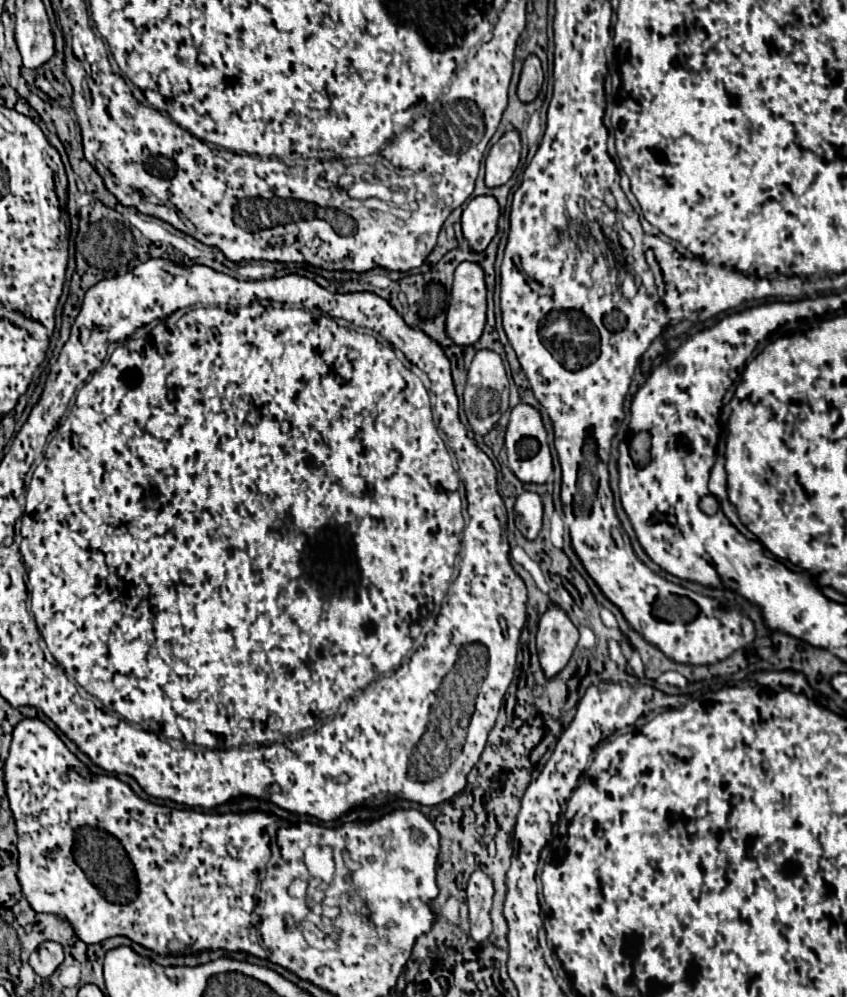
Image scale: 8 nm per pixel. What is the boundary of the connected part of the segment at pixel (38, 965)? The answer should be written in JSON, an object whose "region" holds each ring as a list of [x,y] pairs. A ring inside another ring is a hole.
{"region":[[[45,942],[31,954],[29,964],[41,978],[49,978],[63,964],[63,958],[65,956],[63,956],[61,944]]]}

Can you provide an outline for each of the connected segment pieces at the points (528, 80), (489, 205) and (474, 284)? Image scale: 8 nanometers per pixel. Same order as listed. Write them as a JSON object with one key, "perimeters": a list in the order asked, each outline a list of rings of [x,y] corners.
{"perimeters":[[[[529,56],[523,64],[523,72],[517,86],[517,96],[521,102],[533,102],[543,84],[543,70],[537,56]]],[[[491,196],[471,198],[463,210],[461,226],[471,252],[483,252],[497,234],[499,204]]],[[[461,262],[455,270],[455,282],[451,290],[451,300],[449,300],[449,310],[447,310],[447,320],[445,320],[445,330],[447,336],[457,344],[457,346],[473,346],[479,342],[481,332],[485,328],[485,274],[481,266],[471,264],[471,262]]]]}

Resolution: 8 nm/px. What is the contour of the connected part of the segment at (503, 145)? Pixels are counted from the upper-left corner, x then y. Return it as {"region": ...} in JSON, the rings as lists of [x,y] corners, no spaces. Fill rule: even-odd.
{"region":[[[509,130],[489,150],[485,160],[485,184],[487,188],[503,186],[515,172],[521,156],[521,140],[517,130]]]}

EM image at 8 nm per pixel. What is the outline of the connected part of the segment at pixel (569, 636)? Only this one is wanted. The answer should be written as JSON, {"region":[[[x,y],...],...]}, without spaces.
{"region":[[[549,606],[537,630],[537,650],[545,678],[555,678],[569,664],[577,640],[579,632],[569,616],[561,608]]]}

